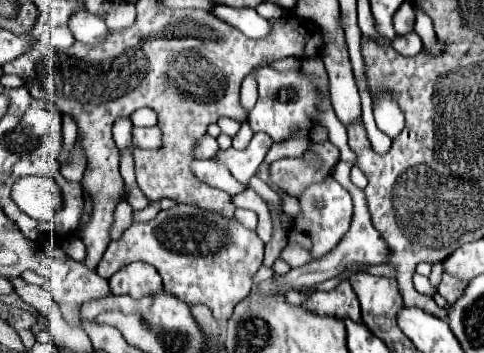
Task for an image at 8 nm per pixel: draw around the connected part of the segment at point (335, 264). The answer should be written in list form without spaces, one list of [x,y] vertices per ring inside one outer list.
[[[337,162],[331,176],[343,186],[349,190],[351,198],[353,198],[353,206],[355,206],[355,212],[353,212],[353,222],[351,222],[351,228],[349,232],[345,234],[345,238],[339,242],[337,248],[333,248],[327,256],[323,256],[321,260],[311,260],[299,268],[291,268],[285,276],[279,276],[279,274],[273,274],[273,282],[277,282],[281,288],[289,286],[289,288],[309,288],[309,286],[315,286],[315,284],[321,284],[329,278],[335,278],[339,276],[341,272],[347,270],[349,264],[387,264],[387,258],[391,256],[385,240],[381,238],[381,234],[373,228],[371,224],[371,216],[369,210],[367,210],[367,200],[365,200],[365,194],[361,188],[357,188],[351,178],[351,166],[345,164],[345,162]]]

